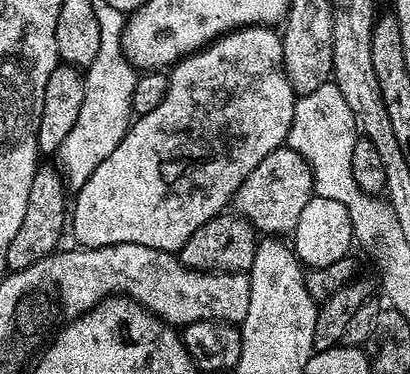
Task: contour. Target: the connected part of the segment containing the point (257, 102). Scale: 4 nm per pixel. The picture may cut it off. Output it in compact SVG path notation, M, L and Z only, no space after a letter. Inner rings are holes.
M247 26L240 30L231 30L230 33L222 35L209 46L199 50L198 53L183 58L169 71L170 83L162 103L156 108L152 108L152 112L135 117L131 121L130 130L124 136L124 140L120 140L120 144L116 144L116 152L112 152L112 156L108 156L108 160L104 160L104 164L100 164L100 168L96 168L96 172L92 172L92 176L88 176L85 183L77 187L78 199L75 202L73 199L72 202L72 230L74 226L74 238L78 241L75 243L79 247L93 248L95 246L115 246L118 242L135 242L144 244L148 248L178 252L188 240L188 236L192 236L192 232L196 232L196 228L200 228L208 220L223 213L229 207L226 206L229 202L231 205L240 184L244 184L248 172L252 172L252 168L256 168L256 164L260 164L260 160L264 160L264 156L268 156L268 152L277 150L279 146L283 145L292 128L296 95L294 89L290 87L286 67L282 60L281 37L277 33L274 35L274 32L273 29L265 26Z

